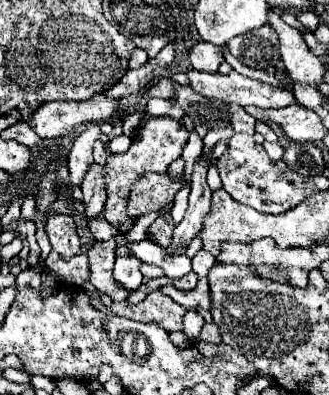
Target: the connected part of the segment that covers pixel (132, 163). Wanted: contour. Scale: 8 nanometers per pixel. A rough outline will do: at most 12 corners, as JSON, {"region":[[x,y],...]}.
{"region":[[147,119],[109,155],[105,217],[123,235],[131,185],[165,173],[189,139],[181,121]]}

